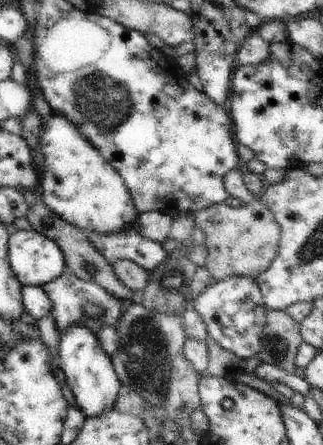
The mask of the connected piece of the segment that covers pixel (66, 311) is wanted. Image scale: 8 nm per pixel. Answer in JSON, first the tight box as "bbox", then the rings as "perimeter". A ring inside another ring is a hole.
{"bbox":[42,267,121,338],"perimeter":[[[68,267],[64,268],[63,274],[56,278],[54,281],[45,283],[42,286],[45,294],[52,302],[52,311],[50,312],[55,320],[55,326],[57,326],[57,332],[59,332],[59,338],[66,333],[68,327],[82,326],[87,327],[94,335],[105,327],[117,327],[118,320],[121,318],[121,300],[110,295],[106,290],[103,290],[101,286],[94,282],[87,282],[77,278]],[[85,303],[100,303],[104,306],[104,314],[98,319],[90,319],[82,311],[82,306]]]}

